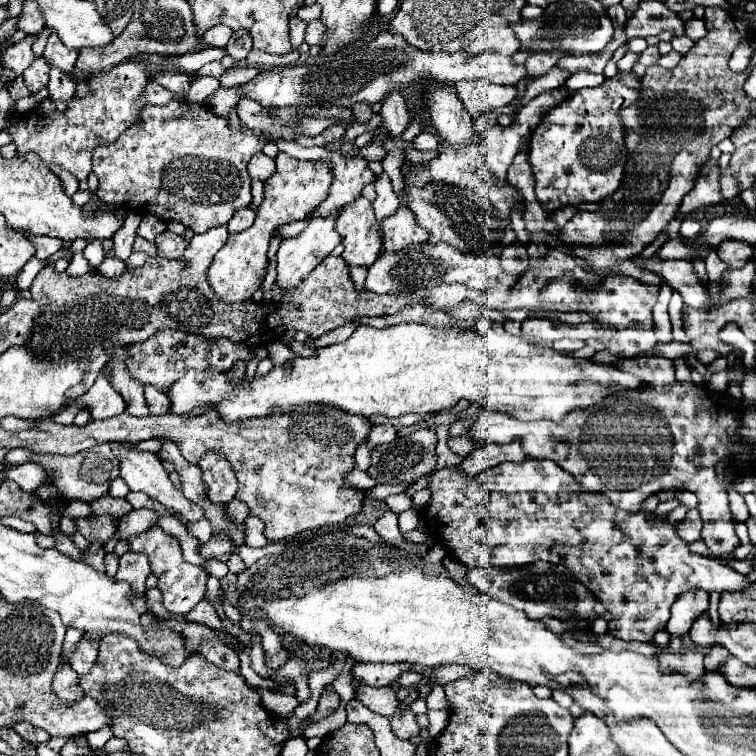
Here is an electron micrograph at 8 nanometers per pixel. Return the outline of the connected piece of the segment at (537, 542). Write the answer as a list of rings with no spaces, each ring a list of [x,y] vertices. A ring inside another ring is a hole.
[[[524,460],[518,464],[504,462],[474,478],[466,478],[454,466],[448,466],[432,476],[428,488],[432,498],[422,518],[432,530],[430,536],[444,544],[456,560],[464,566],[480,566],[488,570],[518,568],[538,560],[568,566],[574,580],[586,584],[586,588],[612,614],[608,634],[622,640],[652,642],[654,634],[666,628],[670,618],[668,610],[682,592],[702,588],[706,592],[722,594],[742,592],[752,586],[746,574],[732,570],[728,564],[692,554],[686,542],[676,534],[676,524],[670,524],[666,518],[658,518],[656,514],[630,514],[612,506],[604,496],[580,492],[576,480],[550,460]]]

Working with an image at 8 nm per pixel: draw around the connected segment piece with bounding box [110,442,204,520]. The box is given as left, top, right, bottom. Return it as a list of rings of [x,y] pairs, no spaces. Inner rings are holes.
[[[112,442],[110,448],[116,454],[116,458],[120,460],[120,478],[128,484],[130,490],[148,494],[152,500],[158,500],[160,504],[164,504],[164,506],[174,508],[176,512],[180,512],[186,520],[202,520],[204,510],[200,506],[196,506],[194,502],[186,500],[184,494],[174,488],[174,484],[170,482],[164,466],[162,466],[162,462],[160,462],[160,458],[156,454],[152,454],[152,452],[140,452],[140,450],[136,450],[136,446],[132,446],[128,442]]]

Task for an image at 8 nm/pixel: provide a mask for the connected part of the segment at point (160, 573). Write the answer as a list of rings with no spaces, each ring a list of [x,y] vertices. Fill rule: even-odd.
[[[154,526],[154,528],[150,528],[148,532],[144,532],[140,536],[128,538],[128,542],[130,542],[130,548],[134,552],[148,554],[152,574],[156,574],[158,588],[162,590],[162,596],[164,596],[166,610],[170,610],[172,614],[188,614],[204,598],[208,572],[204,568],[200,568],[200,566],[192,566],[192,564],[184,562],[180,542],[174,536],[166,534],[160,526]]]

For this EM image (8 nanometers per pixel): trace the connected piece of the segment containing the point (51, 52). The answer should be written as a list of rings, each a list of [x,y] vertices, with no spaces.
[[[50,34],[48,44],[46,44],[46,50],[44,50],[44,60],[46,60],[50,66],[56,66],[56,68],[60,68],[64,74],[70,74],[70,72],[74,70],[76,58],[78,58],[78,50],[66,48],[66,46],[60,42],[60,38],[56,38],[56,34]]]

